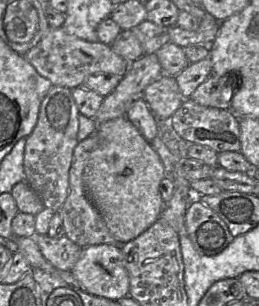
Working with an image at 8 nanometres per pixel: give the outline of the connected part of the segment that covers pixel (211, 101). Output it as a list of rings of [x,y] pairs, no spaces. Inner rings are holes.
[[[232,72],[223,77],[211,74],[189,98],[202,106],[229,109],[232,97],[239,87],[240,76],[237,73]],[[235,78],[237,83],[232,84]]]

